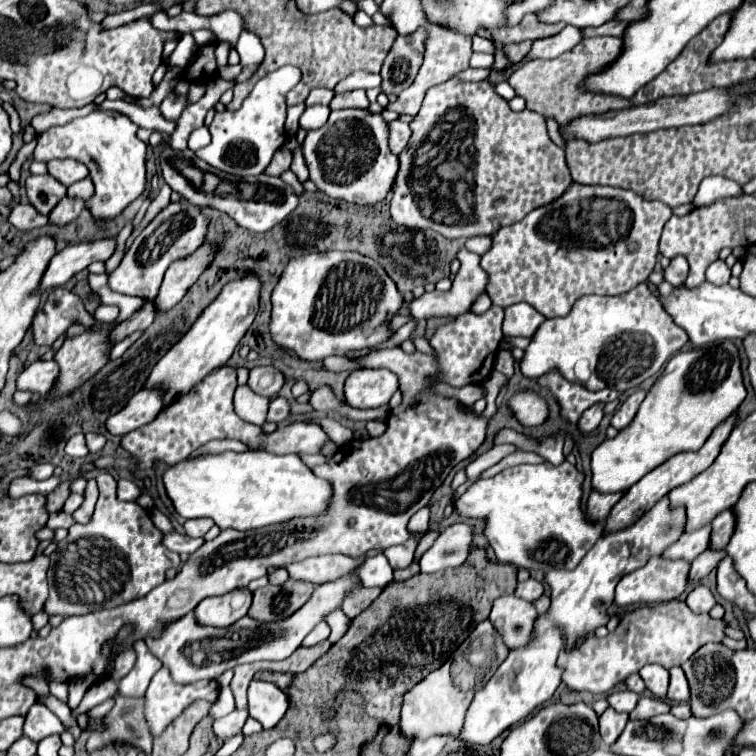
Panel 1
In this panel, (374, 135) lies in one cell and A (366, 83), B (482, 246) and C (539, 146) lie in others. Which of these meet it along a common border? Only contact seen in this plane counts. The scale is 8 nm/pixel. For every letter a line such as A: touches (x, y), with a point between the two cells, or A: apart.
A: apart
B: apart
C: touches (399, 154)

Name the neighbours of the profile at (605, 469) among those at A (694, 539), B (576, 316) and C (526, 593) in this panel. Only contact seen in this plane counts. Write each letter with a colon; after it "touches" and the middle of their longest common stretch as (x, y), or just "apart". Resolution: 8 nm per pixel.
A: apart
B: touches (667, 362)
C: apart

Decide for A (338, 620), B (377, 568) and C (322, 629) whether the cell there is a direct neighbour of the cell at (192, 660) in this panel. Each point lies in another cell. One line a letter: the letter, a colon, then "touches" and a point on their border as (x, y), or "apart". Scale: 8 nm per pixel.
A: touches (331, 612)
B: touches (358, 575)
C: touches (311, 630)

